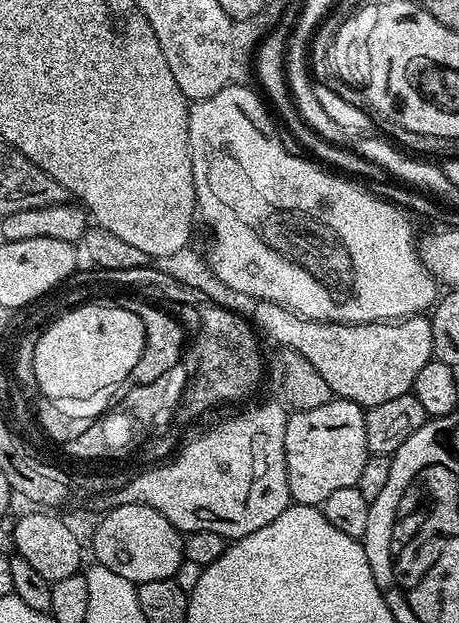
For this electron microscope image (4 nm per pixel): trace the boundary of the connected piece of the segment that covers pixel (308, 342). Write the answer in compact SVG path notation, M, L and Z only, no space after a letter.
M268 301L258 302L254 306L254 313L254 328L264 338L272 337L277 343L276 346L305 355L305 359L309 359L309 363L317 367L317 372L323 376L325 383L329 383L336 398L352 401L364 407L386 403L388 399L397 399L397 395L412 392L415 388L417 371L421 371L425 363L433 360L433 331L430 320L423 315L404 317L394 323L374 321L368 325L334 325L328 321L310 321L277 303Z

